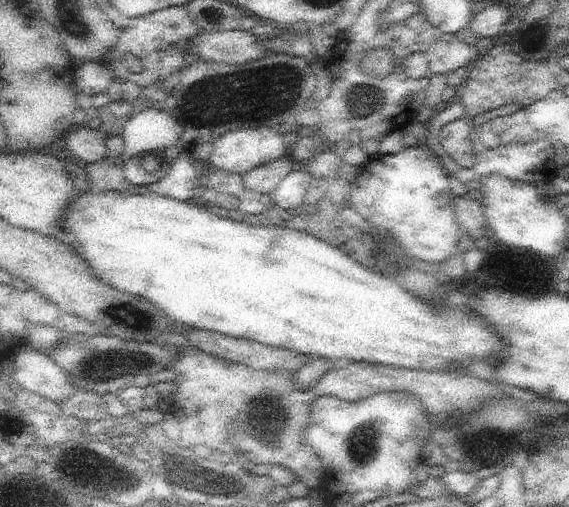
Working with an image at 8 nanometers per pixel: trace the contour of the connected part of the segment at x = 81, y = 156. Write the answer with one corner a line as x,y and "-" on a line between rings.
79,122
77,128
66,135
66,144
73,159
85,165
100,161
107,152
107,137
103,128
91,129

